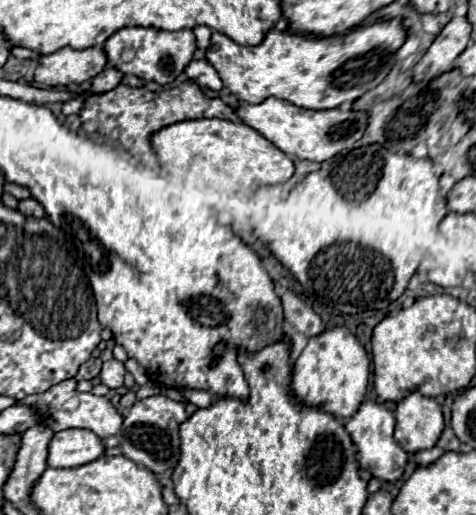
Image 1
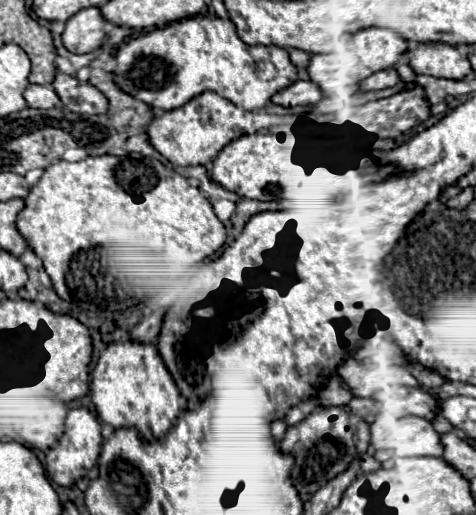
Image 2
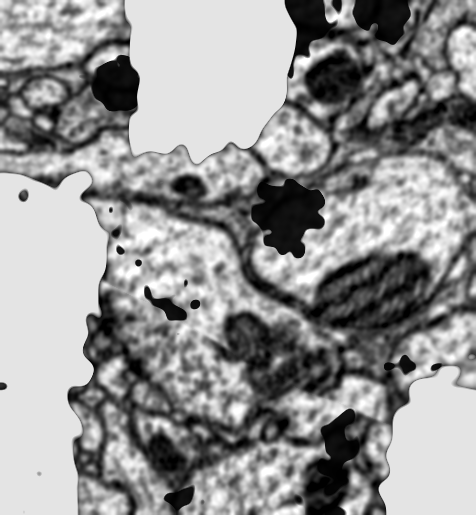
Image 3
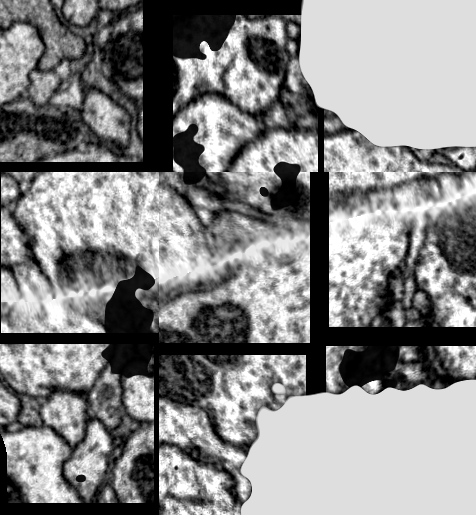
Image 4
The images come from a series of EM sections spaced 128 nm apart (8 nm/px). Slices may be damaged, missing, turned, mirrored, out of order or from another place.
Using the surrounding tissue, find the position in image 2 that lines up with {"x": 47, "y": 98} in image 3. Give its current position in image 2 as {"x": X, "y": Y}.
{"x": 444, "y": 80}

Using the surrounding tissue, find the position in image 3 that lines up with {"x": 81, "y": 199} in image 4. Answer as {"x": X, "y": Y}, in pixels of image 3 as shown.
{"x": 401, "y": 202}

